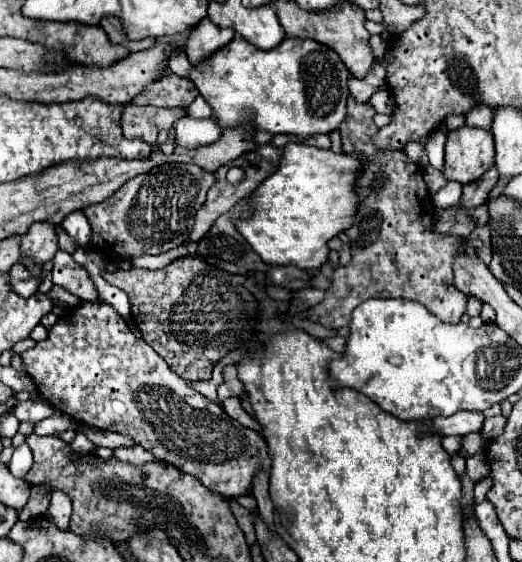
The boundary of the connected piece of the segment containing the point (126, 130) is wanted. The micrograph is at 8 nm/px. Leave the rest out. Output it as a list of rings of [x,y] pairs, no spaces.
[[[127,102],[121,106],[121,130],[125,138],[139,138],[143,142],[155,144],[161,130],[171,130],[175,120],[187,116],[183,108],[155,108],[155,106],[137,106],[133,102]]]

